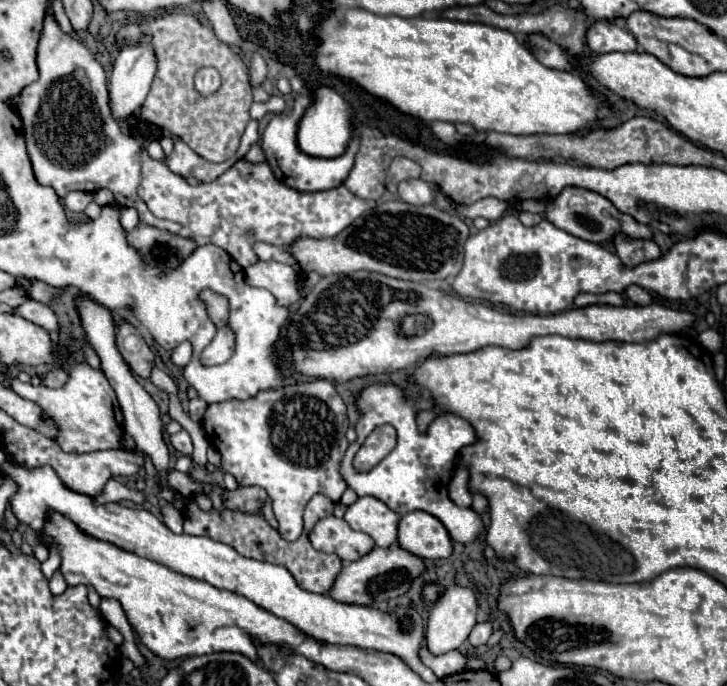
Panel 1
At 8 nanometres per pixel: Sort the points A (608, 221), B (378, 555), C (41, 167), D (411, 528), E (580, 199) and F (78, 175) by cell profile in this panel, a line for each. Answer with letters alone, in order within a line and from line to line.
A E
B
C F
D

